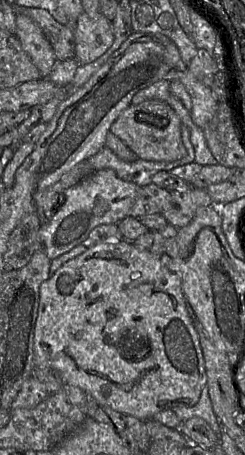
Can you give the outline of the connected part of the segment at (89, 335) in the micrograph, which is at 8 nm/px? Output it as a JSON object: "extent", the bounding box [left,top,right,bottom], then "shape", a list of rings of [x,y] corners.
{"extent":[34,239,207,421],"shape":[[[121,239],[91,246],[81,255],[64,263],[41,284],[34,336],[34,365],[57,371],[65,384],[80,388],[89,399],[95,400],[102,406],[126,416],[148,421],[153,420],[159,412],[173,407],[194,406],[199,401],[202,389],[207,385],[207,375],[199,336],[186,310],[180,276],[170,271],[160,257],[138,248],[132,242]]]}

